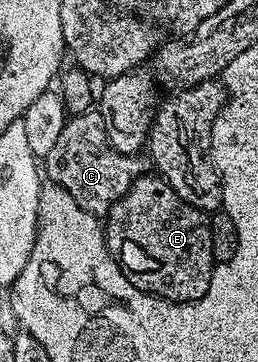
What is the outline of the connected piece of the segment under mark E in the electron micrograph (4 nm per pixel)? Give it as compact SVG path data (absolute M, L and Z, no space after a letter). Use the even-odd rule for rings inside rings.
M143 176L130 185L130 191L116 204L104 218L106 247L110 255L118 261L126 279L145 294L167 298L170 302L195 302L208 292L212 272L216 265L212 252L212 232L207 215L192 204L185 202L161 176Z

